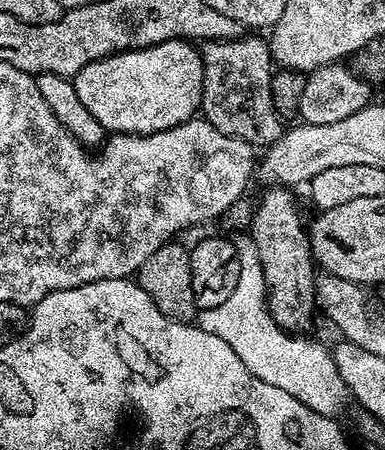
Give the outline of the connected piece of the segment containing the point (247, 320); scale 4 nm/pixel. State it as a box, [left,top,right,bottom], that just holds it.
[198,233,349,417]

